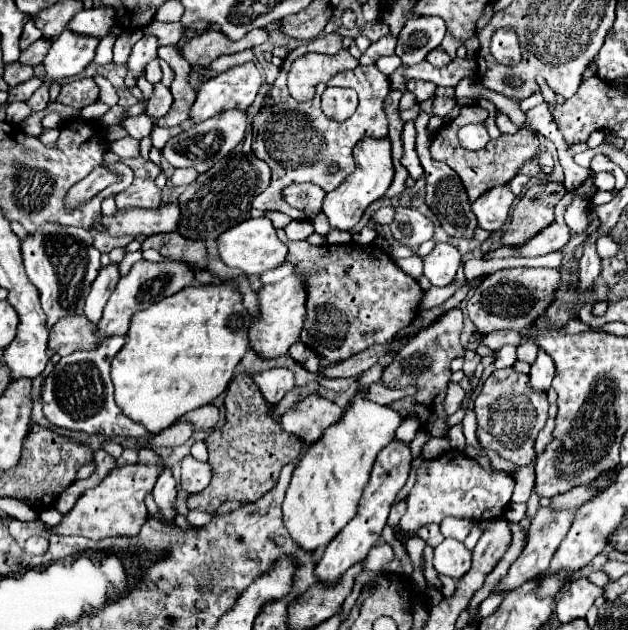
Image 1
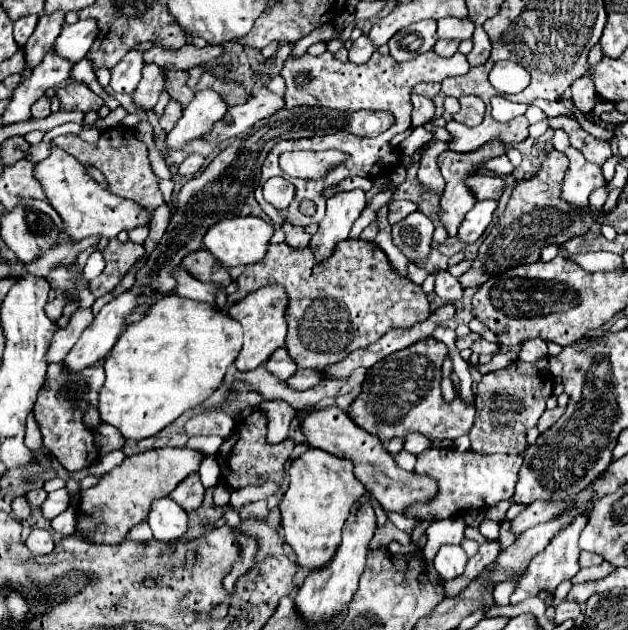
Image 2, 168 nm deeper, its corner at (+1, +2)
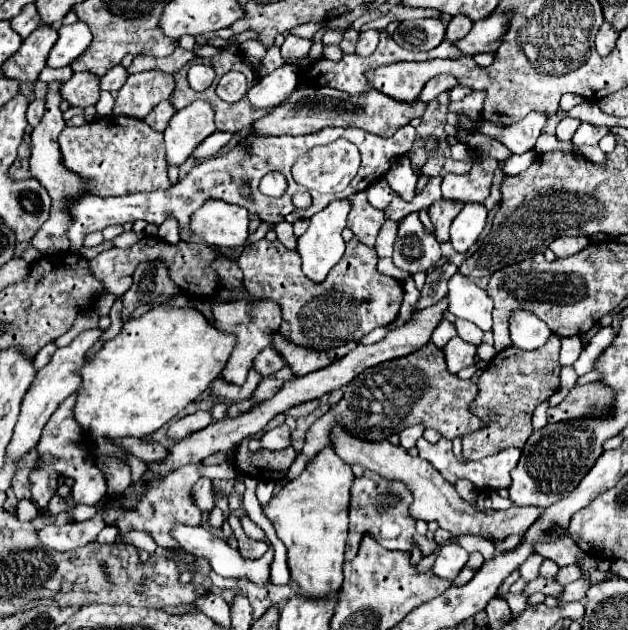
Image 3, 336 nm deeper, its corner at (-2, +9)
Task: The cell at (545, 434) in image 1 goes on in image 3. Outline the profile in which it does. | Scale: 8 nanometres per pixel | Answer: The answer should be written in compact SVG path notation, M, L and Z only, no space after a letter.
M599 382L575 386L559 406L547 410L547 420L555 424L583 418L587 414L591 414L591 418L603 418L607 406L611 406L611 390L607 390L607 386L599 386Z

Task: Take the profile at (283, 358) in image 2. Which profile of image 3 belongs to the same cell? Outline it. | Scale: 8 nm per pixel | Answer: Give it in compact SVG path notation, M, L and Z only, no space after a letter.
M265 348L263 352L257 354L255 362L253 362L253 368L261 374L261 376L271 376L275 374L279 368L283 368L285 362L281 358L279 352L275 352L273 348Z

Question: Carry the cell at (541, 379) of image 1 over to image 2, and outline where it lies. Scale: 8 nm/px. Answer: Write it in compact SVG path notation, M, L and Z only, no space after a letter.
M528 339L522 343L520 349L520 359L528 361L528 363L536 363L538 359L548 359L548 347L544 339Z

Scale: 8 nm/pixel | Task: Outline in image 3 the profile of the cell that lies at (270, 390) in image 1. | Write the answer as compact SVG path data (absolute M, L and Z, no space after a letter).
M287 424L269 430L269 432L261 438L261 446L263 446L263 448L269 448L269 450L283 450L283 448L291 446L291 432L289 432Z

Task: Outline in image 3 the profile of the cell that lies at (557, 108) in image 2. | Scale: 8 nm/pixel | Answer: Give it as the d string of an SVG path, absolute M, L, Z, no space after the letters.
M531 112L525 118L513 126L495 126L491 122L477 122L477 130L481 134L493 136L499 142L503 142L513 154L523 154L527 150L535 148L535 140L543 130L545 124L545 114Z

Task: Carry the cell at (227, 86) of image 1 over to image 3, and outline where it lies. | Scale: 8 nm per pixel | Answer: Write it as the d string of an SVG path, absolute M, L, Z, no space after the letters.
M195 100L187 108L175 112L165 128L165 160L169 166L181 166L187 158L193 156L193 150L215 132L215 112L209 102Z

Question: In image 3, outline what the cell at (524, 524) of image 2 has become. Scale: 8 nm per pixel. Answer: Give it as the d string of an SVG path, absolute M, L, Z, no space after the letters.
M339 426L333 430L331 440L333 440L333 448L335 448L337 456L343 458L347 464L361 464L365 470L373 470L387 480L403 480L411 488L413 498L415 498L409 508L411 516L415 520L425 520L425 522L435 520L439 524L439 528L451 532L453 536L473 534L473 536L481 536L485 540L501 542L511 534L527 532L531 528L531 524L539 518L539 508L533 508L533 506L527 506L527 508L511 506L505 512L493 512L493 514L477 512L471 504L467 504L459 498L453 484L449 484L427 460L423 460L419 456L411 456L405 448L393 446L387 440L383 440L383 442L359 440L359 438L353 438L349 432L345 432Z

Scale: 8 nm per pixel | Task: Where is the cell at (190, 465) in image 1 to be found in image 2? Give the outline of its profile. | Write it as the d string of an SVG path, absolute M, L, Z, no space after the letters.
M190 473L184 481L180 481L180 485L170 493L170 497L184 509L184 511L192 511L198 509L204 497L204 485L200 483L200 475L198 473Z

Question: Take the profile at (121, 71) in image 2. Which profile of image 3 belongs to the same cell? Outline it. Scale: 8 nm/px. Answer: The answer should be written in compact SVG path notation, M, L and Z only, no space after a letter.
M115 66L115 68L111 68L111 70L101 78L99 86L101 86L101 90L117 92L117 90L125 84L127 76L129 76L129 74L127 74L127 70L125 70L123 66Z

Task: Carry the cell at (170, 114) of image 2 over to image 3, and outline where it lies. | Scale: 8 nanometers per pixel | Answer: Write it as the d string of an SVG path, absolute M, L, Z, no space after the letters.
M161 102L159 106L155 106L155 110L151 110L151 114L147 114L145 122L153 128L153 130L159 130L163 132L171 120L171 116L175 114L175 108L171 106L171 102Z

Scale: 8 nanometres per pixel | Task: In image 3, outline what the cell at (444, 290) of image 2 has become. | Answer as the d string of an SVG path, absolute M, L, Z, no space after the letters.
M455 274L449 280L449 312L457 318L469 320L481 330L491 330L493 302L489 294L473 284L467 276Z

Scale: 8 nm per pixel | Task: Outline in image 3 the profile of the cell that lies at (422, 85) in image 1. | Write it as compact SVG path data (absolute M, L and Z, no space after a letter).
M449 74L435 76L435 78L431 78L431 82L427 82L427 84L425 84L425 88L423 88L423 92L421 92L419 100L421 100L421 102L431 102L431 100L435 100L441 92L451 90L455 84L457 84L457 82L455 82L455 78L451 78Z

